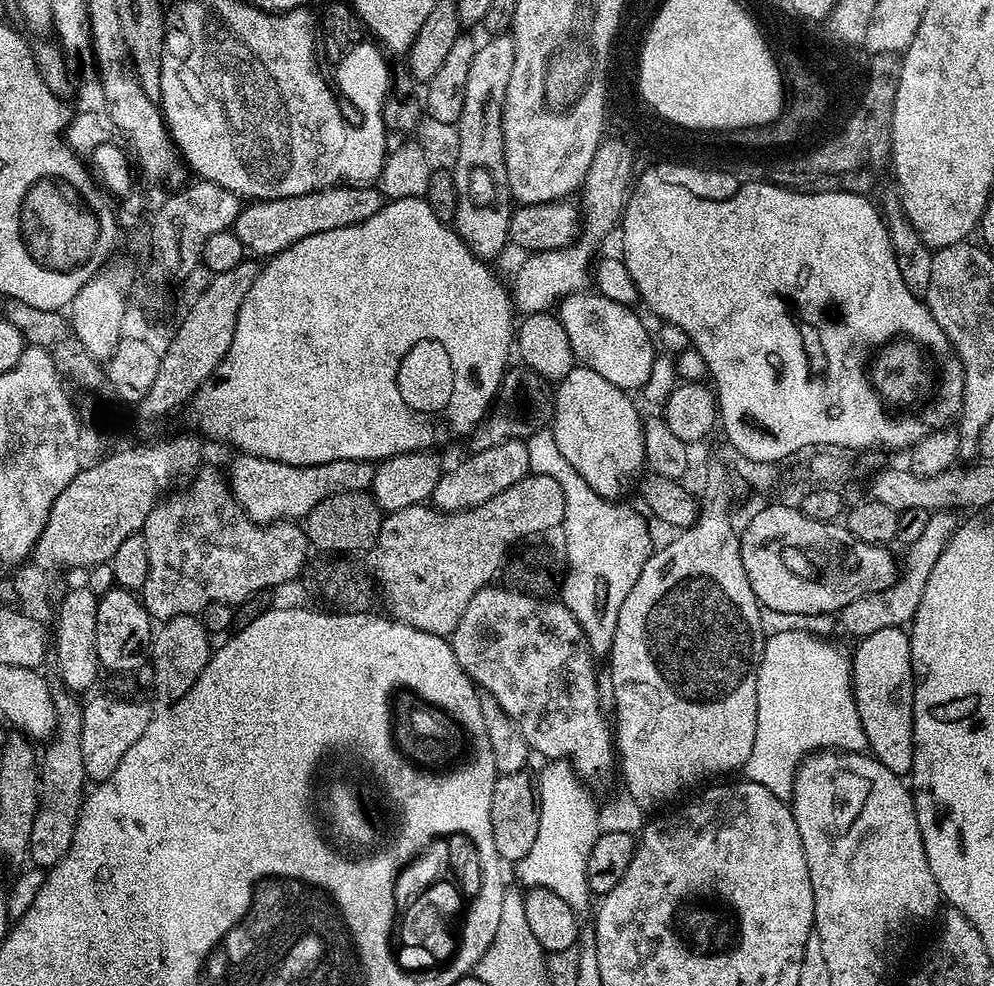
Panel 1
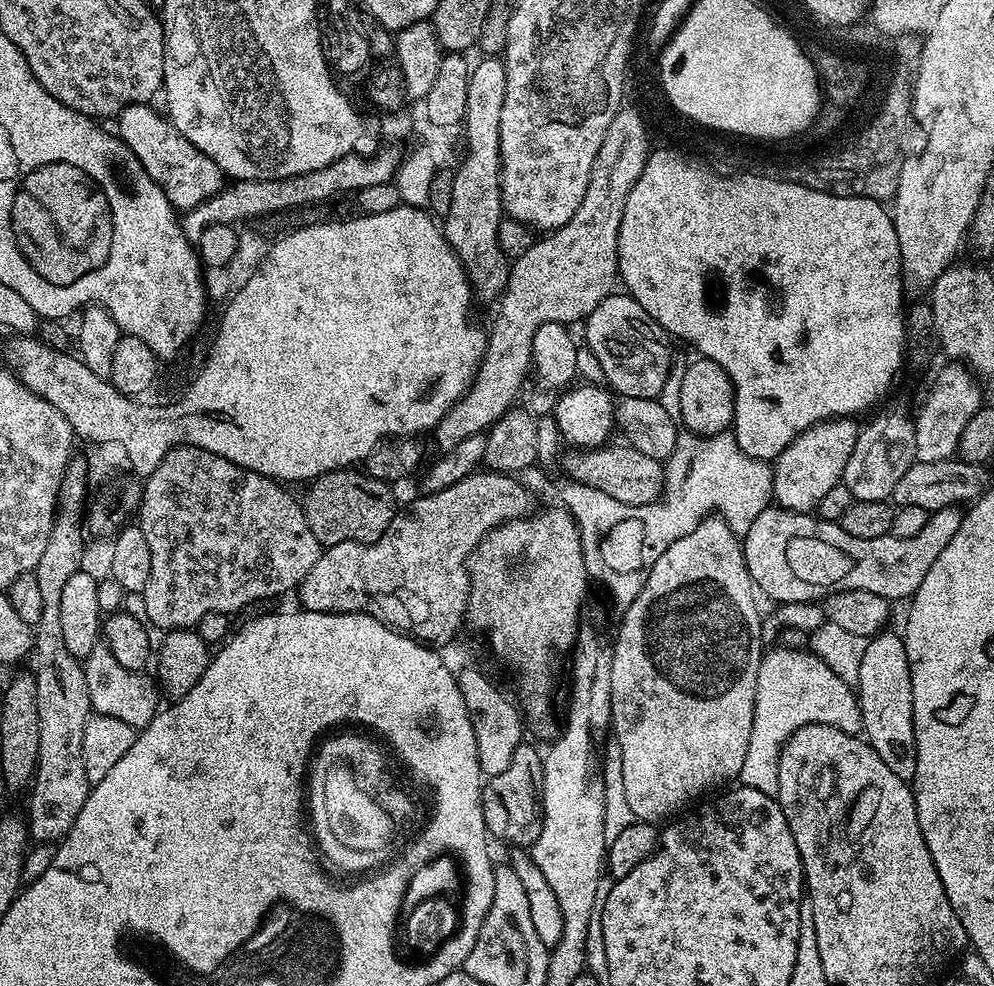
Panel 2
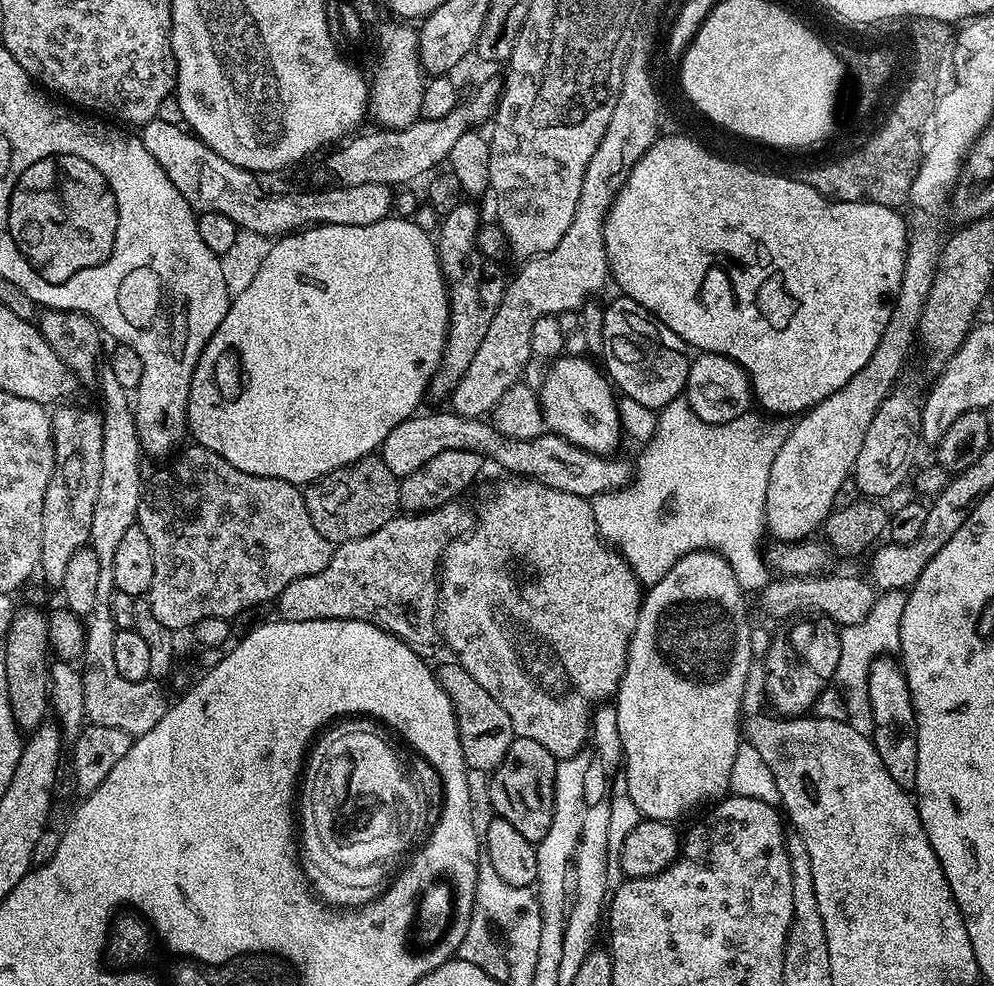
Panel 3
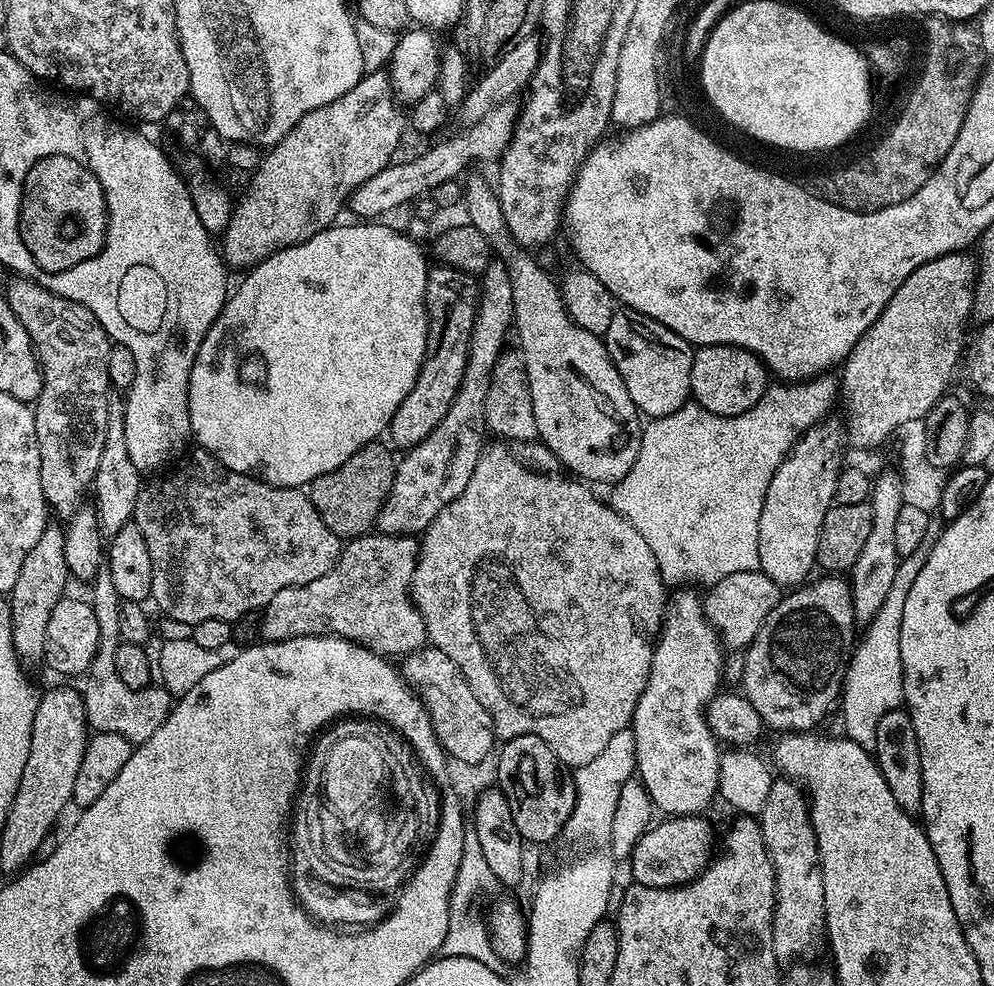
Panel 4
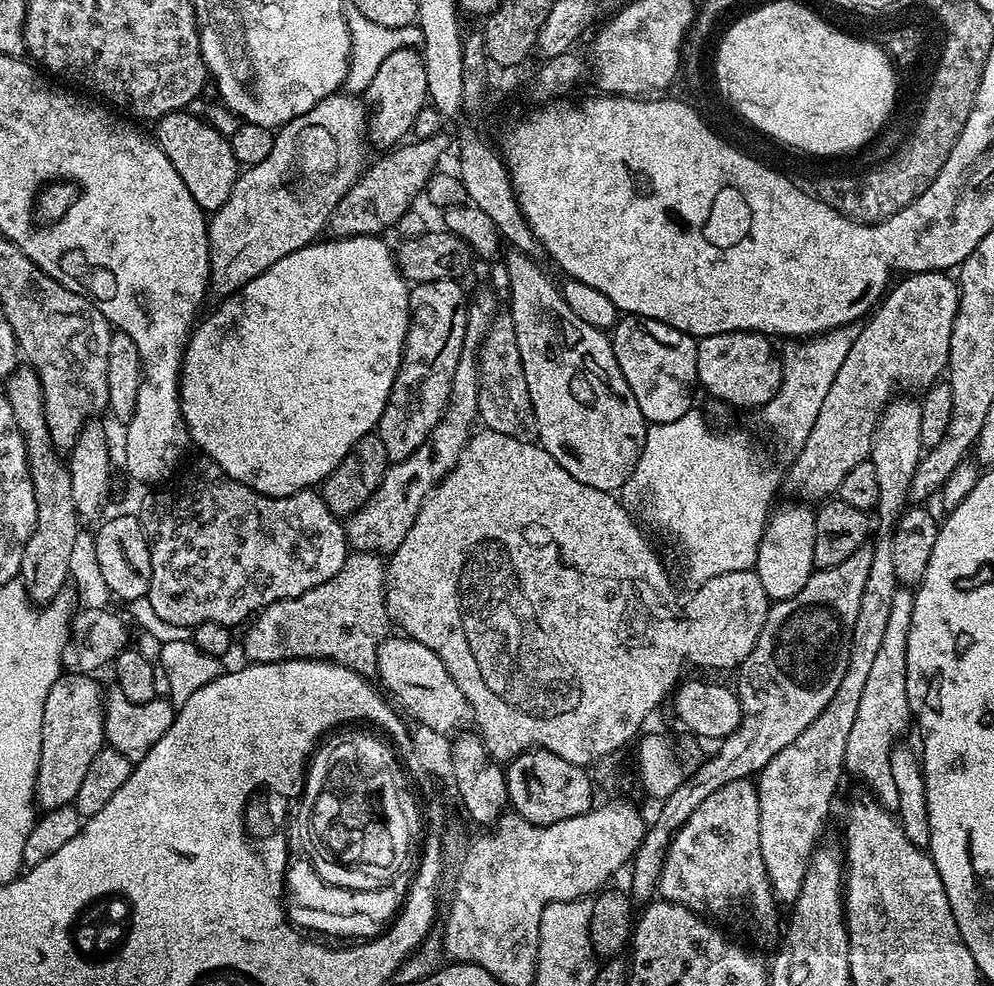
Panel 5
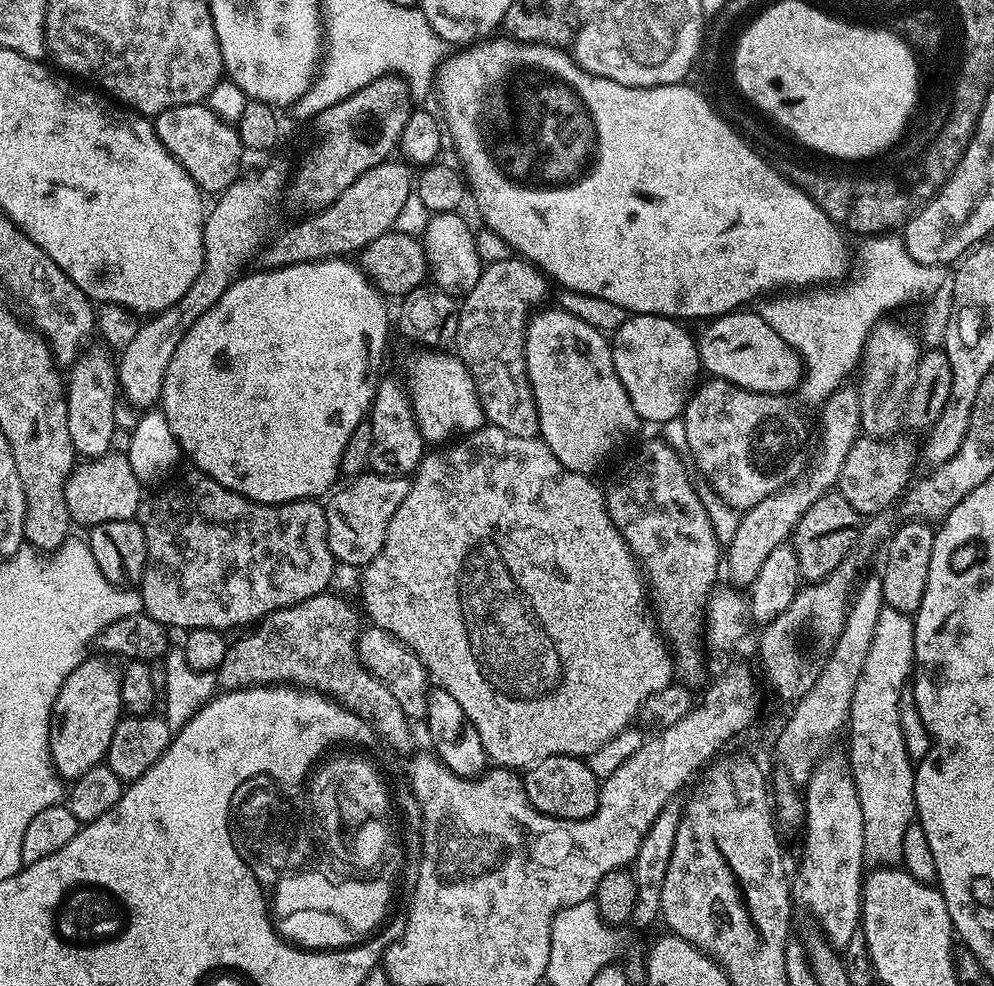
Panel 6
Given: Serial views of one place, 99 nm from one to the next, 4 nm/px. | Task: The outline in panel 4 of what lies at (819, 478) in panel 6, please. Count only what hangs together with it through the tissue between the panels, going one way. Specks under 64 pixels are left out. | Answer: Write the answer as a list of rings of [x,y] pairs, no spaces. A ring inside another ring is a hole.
[[[967,251],[951,252],[942,258],[934,258],[922,266],[918,266],[918,270],[914,270],[914,274],[910,274],[910,278],[906,278],[906,282],[902,282],[902,286],[898,286],[898,290],[894,290],[894,298],[890,298],[890,302],[886,302],[886,306],[879,318],[874,322],[874,326],[870,326],[870,330],[866,330],[866,334],[858,340],[854,350],[848,355],[847,360],[844,361],[842,365],[844,377],[842,375],[839,377],[838,388],[842,393],[842,404],[844,400],[844,406],[848,410],[846,440],[849,445],[853,444],[856,448],[878,447],[888,435],[896,434],[904,422],[924,419],[928,411],[949,391],[948,383],[951,382],[952,375],[956,372],[956,363],[959,362],[960,351],[964,348],[964,327],[967,326],[968,320],[971,321],[973,319],[972,303],[974,302],[974,294],[972,291],[976,289],[976,269],[978,264],[973,257],[971,260],[968,255]]]

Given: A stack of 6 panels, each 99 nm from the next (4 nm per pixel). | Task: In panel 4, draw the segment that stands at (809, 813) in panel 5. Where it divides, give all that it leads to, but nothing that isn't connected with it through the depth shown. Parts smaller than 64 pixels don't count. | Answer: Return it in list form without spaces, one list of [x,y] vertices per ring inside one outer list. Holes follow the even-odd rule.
[[[899,471],[884,472],[880,477],[872,480],[872,521],[870,534],[866,534],[866,542],[862,546],[862,554],[858,554],[858,562],[850,570],[852,585],[852,609],[856,615],[856,623],[867,626],[869,622],[882,610],[882,602],[890,595],[890,585],[894,583],[894,570],[898,570],[902,557],[898,554],[898,546],[894,538],[898,510],[904,505],[902,494],[903,482]],[[792,778],[773,779],[770,794],[766,796],[766,806],[762,806],[758,819],[776,875],[776,905],[772,923],[774,954],[781,965],[788,966],[799,961],[796,960],[799,956],[810,955],[826,936],[822,866],[805,789]]]

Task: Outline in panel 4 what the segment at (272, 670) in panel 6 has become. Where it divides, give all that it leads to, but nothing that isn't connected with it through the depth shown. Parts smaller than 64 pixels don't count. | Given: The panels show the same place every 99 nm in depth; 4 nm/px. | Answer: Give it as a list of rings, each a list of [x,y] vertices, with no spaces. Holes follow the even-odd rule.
[[[365,534],[349,539],[343,545],[336,567],[322,574],[322,578],[314,578],[314,582],[306,582],[302,586],[278,590],[278,594],[270,598],[270,602],[262,609],[264,621],[260,624],[260,632],[264,636],[261,637],[269,641],[289,640],[299,636],[340,636],[343,640],[353,640],[355,644],[363,644],[381,654],[388,654],[392,644],[427,645],[426,622],[410,595],[419,555],[420,545],[416,536]]]

